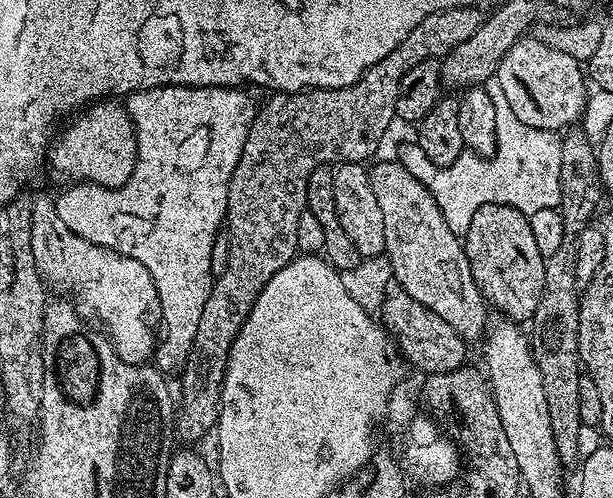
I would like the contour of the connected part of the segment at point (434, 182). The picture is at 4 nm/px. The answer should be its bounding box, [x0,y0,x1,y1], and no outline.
[396,80,562,235]

